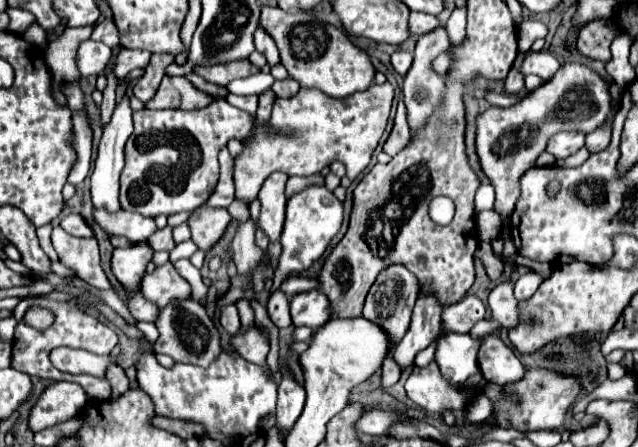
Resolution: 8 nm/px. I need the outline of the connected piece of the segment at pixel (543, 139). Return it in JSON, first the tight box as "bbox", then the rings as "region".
{"bbox":[475,62,613,224],"region":[[[565,62],[551,80],[529,92],[521,102],[509,108],[491,106],[475,118],[475,152],[479,156],[483,174],[495,188],[493,208],[501,216],[503,224],[509,222],[509,216],[519,198],[519,176],[527,168],[535,166],[537,156],[547,146],[547,140],[555,132],[563,130],[577,130],[583,134],[595,132],[609,120],[611,112],[613,98],[609,92],[609,82],[585,64]]]}

